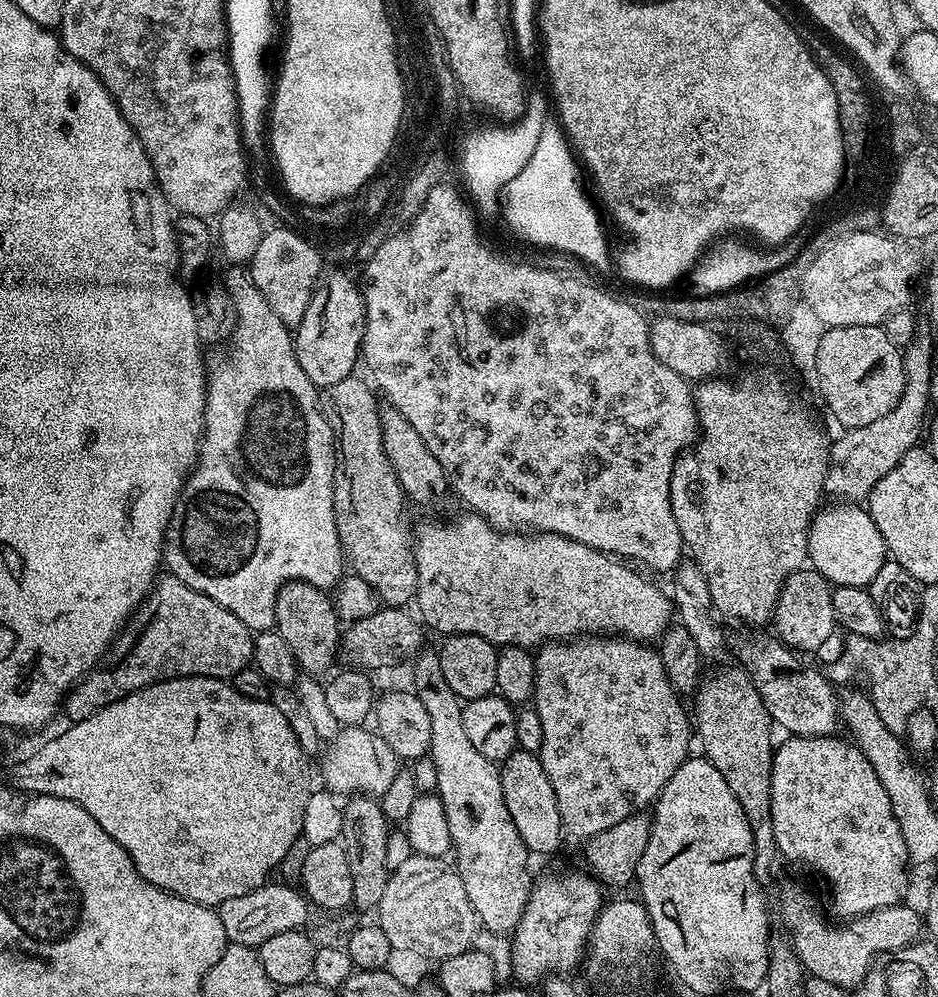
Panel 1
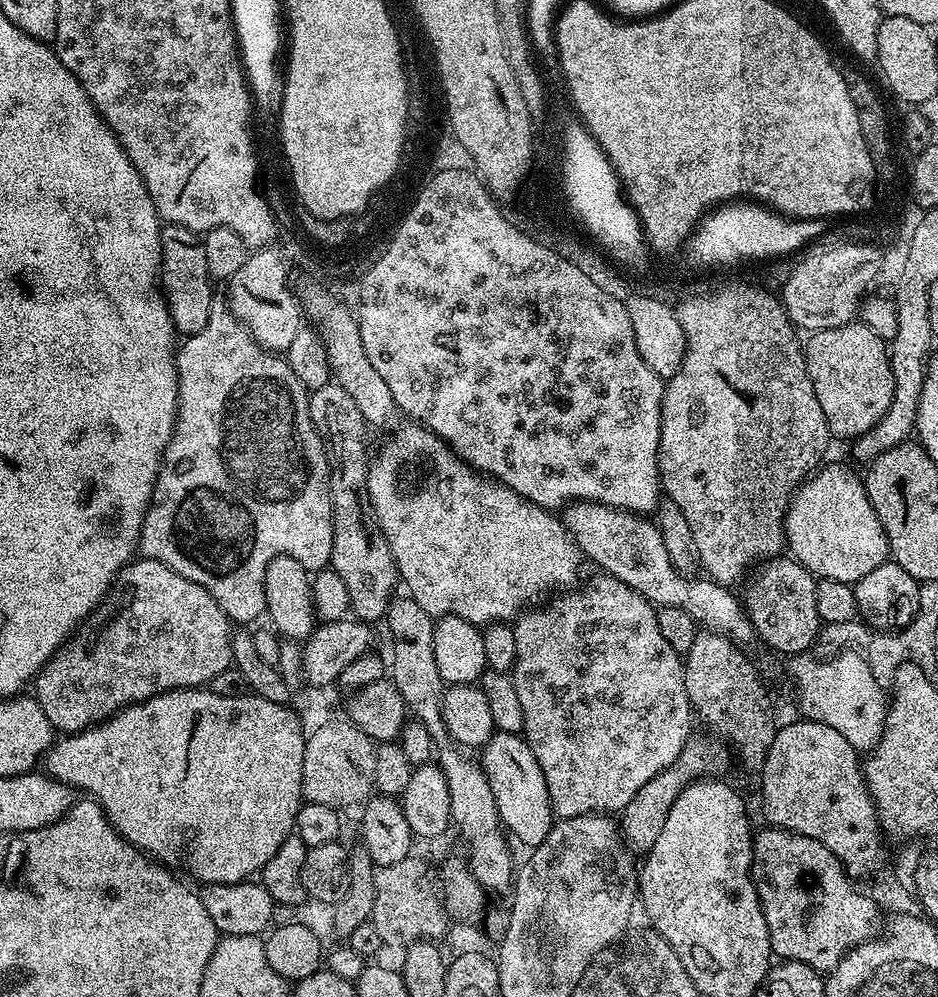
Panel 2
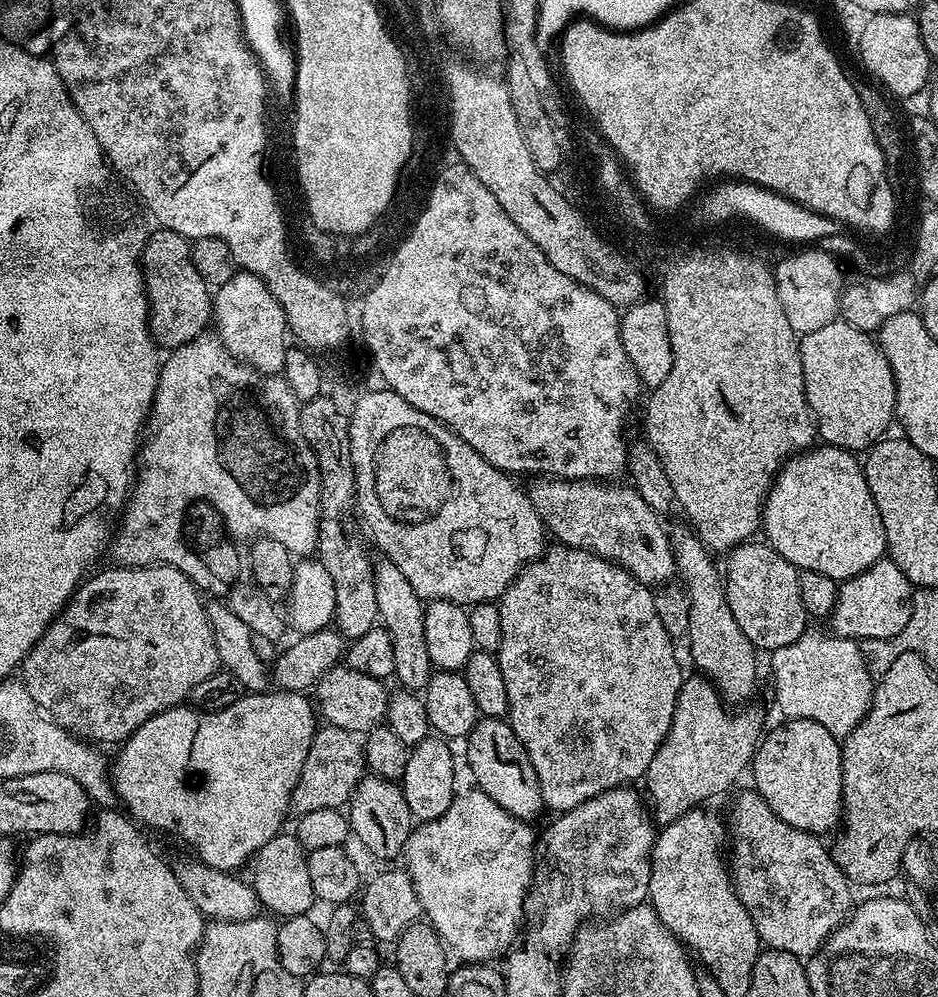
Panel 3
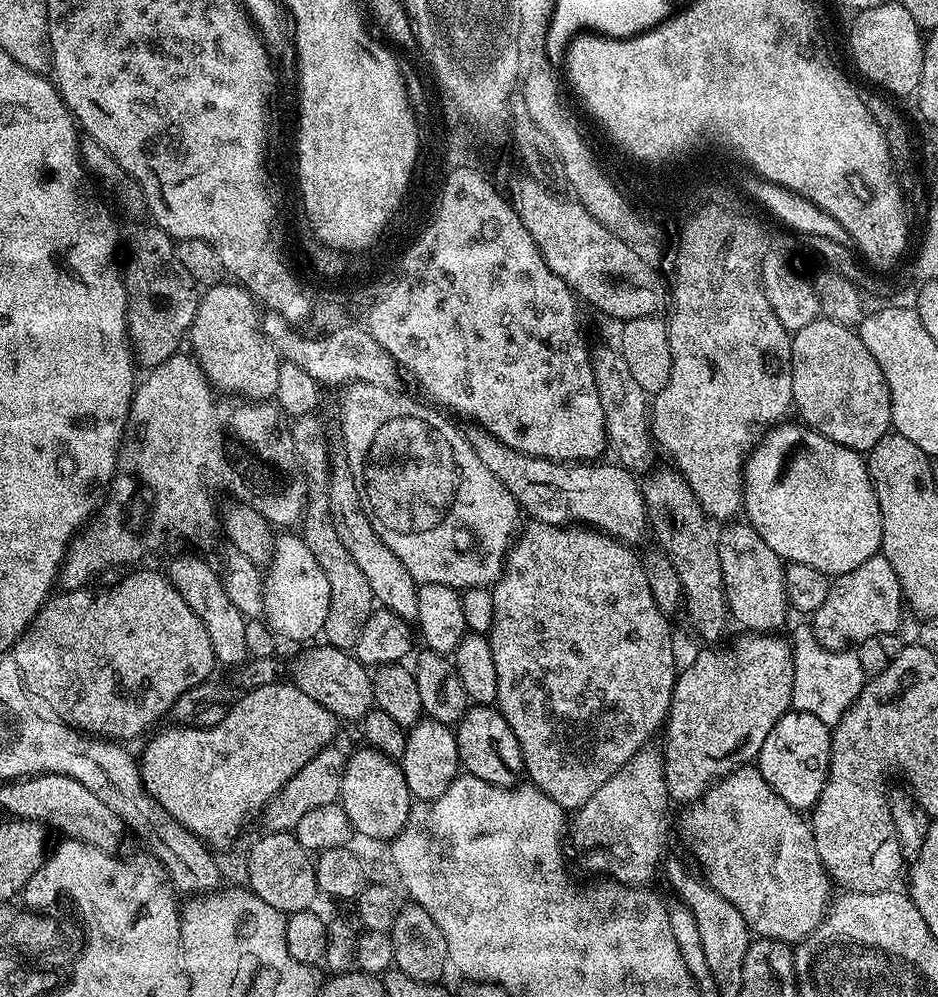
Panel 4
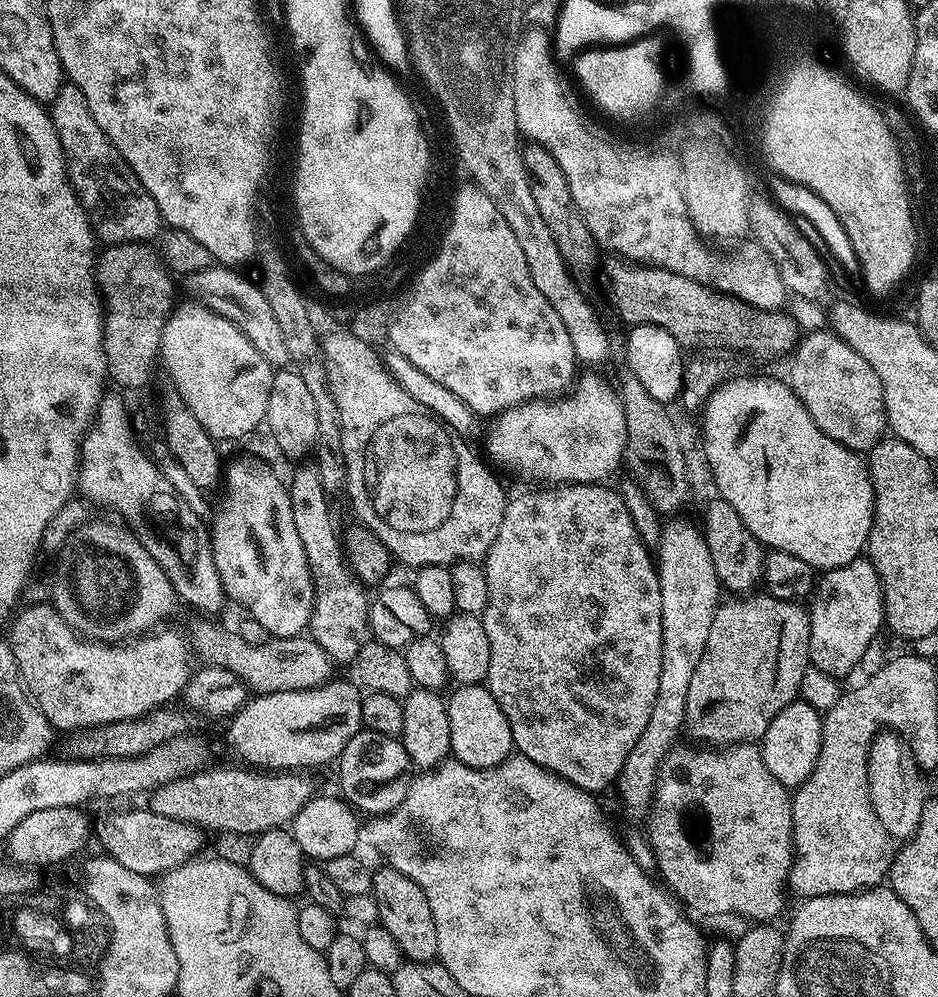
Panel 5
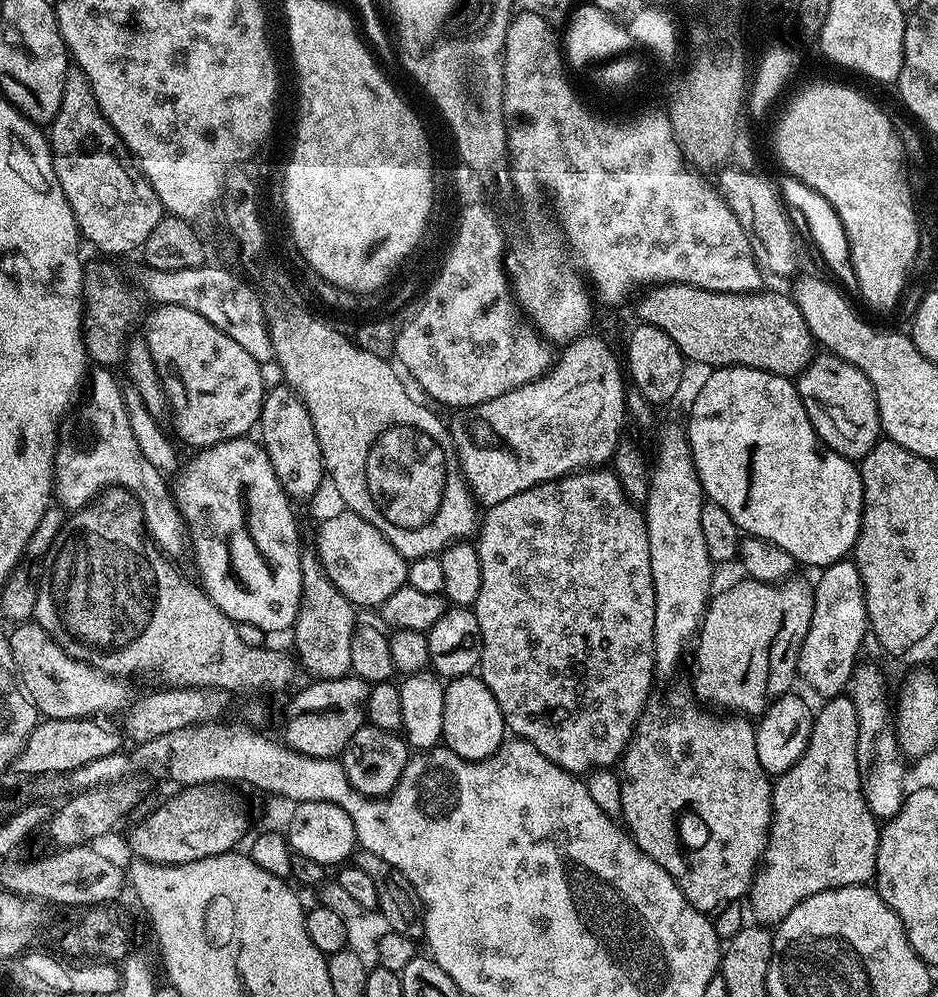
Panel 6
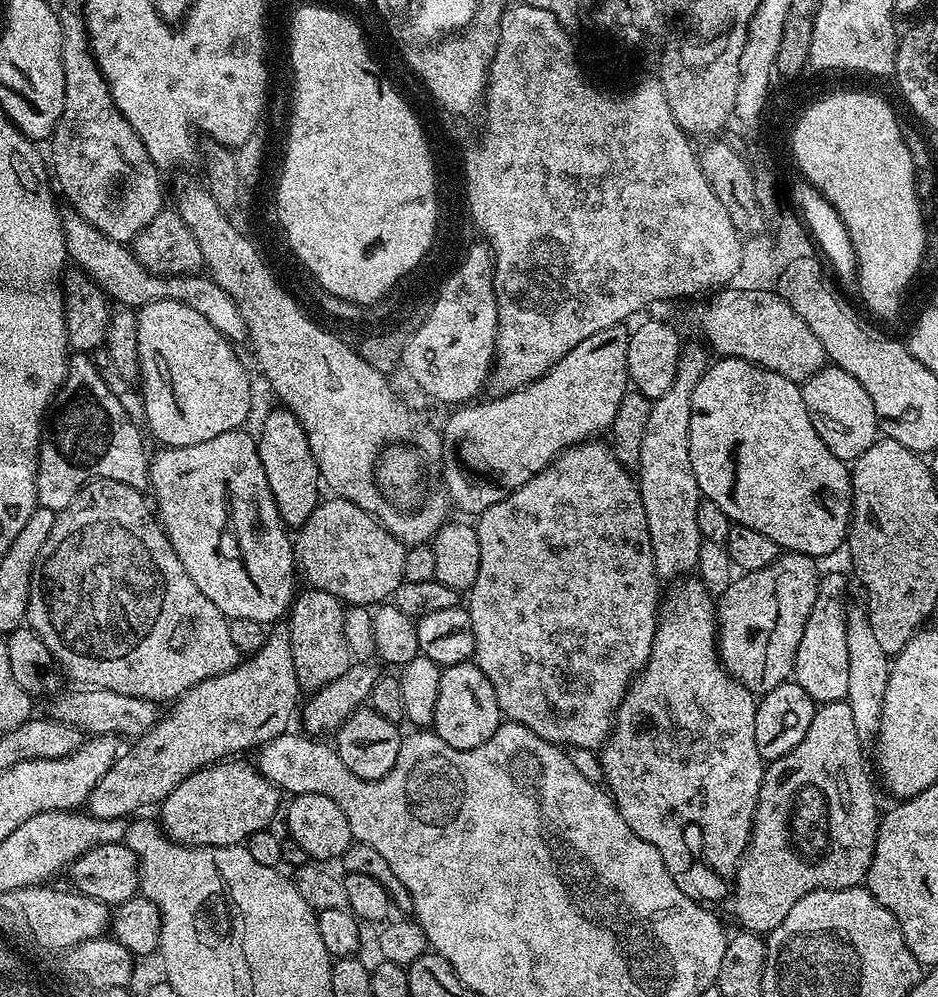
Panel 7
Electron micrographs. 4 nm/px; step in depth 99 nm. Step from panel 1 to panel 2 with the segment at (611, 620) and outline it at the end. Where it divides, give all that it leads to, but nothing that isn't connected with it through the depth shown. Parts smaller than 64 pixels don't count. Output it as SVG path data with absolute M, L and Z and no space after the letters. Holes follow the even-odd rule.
M412 426L408 433L403 433L402 439L406 441L403 448L410 448L415 456L420 456L425 462L429 458L440 460L442 456L450 454L458 458L456 462L462 462L448 464L450 468L442 474L444 483L439 484L432 492L423 492L420 489L420 494L414 498L400 496L390 486L367 486L366 489L366 498L374 498L370 510L378 510L374 520L380 535L392 551L399 579L403 587L404 584L408 587L405 588L407 595L414 602L418 602L418 606L422 606L426 614L433 618L466 618L466 622L477 626L512 622L518 614L535 605L539 601L536 599L543 592L548 592L551 588L568 590L577 583L575 580L580 572L582 553L559 515L522 498L505 484L481 474L467 464L454 449L449 448L442 437L435 436L426 427Z

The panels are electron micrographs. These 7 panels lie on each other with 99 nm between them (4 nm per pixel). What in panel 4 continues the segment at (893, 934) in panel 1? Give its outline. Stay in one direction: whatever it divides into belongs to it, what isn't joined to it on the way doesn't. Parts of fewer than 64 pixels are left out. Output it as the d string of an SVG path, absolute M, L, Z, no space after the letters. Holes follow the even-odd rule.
M759 767L736 768L728 776L721 776L699 799L691 801L680 816L680 840L704 871L702 880L716 892L746 922L749 933L766 940L780 940L792 946L805 940L819 924L830 904L830 881L822 866L820 851L812 837L812 825L804 820L797 809L792 808L762 778Z

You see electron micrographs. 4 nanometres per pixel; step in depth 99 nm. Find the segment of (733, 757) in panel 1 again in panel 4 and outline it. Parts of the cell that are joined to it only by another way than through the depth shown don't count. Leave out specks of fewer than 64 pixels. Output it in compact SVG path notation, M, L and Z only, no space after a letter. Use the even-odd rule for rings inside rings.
M675 470L651 472L639 481L640 492L647 508L650 532L656 535L656 540L660 543L657 544L659 551L670 558L682 582L686 608L688 604L688 614L697 634L705 636L708 639L705 641L708 642L719 641L716 639L723 634L724 627L730 624L730 617L728 603L724 597L722 562L718 558L717 529L702 510L698 498L694 498L694 490L690 490L683 474Z

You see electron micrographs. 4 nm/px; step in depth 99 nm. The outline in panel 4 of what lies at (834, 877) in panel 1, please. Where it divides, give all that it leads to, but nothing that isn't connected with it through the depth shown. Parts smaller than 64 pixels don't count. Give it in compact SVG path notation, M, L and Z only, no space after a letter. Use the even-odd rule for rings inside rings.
M790 710L766 734L758 757L762 778L770 782L774 794L792 808L810 810L818 802L828 781L828 767L832 757L832 734L829 725L823 724L812 714Z

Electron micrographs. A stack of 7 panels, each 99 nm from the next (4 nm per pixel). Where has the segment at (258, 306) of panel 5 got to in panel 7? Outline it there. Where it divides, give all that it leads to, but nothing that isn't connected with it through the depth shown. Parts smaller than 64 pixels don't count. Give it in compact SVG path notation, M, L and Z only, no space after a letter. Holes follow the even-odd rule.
M68 210L61 215L60 225L64 231L64 245L68 251L67 259L77 264L76 268L84 273L117 305L145 308L150 302L159 300L177 300L202 314L210 326L214 326L229 341L241 342L248 339L248 327L230 294L215 284L207 274L191 276L153 276L146 271L135 258L135 255L123 243L112 241L104 233L90 225L79 213Z

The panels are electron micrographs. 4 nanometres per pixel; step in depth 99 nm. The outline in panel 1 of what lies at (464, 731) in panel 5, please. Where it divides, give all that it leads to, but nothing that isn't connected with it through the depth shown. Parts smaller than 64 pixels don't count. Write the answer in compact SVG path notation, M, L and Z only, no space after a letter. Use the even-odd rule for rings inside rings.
M517 750L504 759L499 770L506 810L510 810L510 818L514 818L514 826L518 826L518 834L529 853L554 851L560 844L562 825L554 786L550 786L550 778L546 778L546 770L542 770L539 755Z

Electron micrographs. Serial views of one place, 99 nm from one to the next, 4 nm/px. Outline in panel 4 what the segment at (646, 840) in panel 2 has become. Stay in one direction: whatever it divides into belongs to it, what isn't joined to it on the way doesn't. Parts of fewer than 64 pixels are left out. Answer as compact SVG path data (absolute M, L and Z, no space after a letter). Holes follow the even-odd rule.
M740 634L733 644L728 644L725 648L716 648L720 646L704 646L700 653L692 660L692 665L688 669L681 671L676 678L676 685L672 691L672 701L668 707L668 718L666 721L666 732L668 734L662 743L664 754L664 773L666 774L666 786L668 787L669 797L673 801L684 800L691 802L699 799L709 786L715 784L721 776L728 776L736 768L742 768L751 765L757 759L762 750L762 742L766 742L766 734L774 730L778 718L782 718L792 705L792 691L794 690L794 658L792 657L792 645L787 639L784 640L780 634Z

